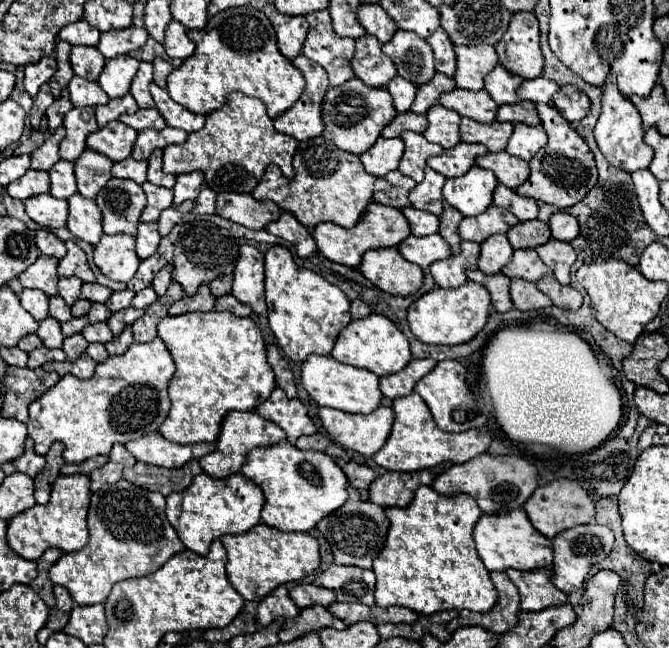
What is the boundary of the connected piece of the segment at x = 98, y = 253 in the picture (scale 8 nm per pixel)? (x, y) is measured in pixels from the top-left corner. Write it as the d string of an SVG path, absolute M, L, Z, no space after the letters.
M103 234L95 246L93 260L101 274L117 282L129 282L141 262L135 254L135 238L129 234Z

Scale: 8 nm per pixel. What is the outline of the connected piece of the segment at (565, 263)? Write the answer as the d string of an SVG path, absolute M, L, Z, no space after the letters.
M549 240L547 244L537 248L537 254L553 270L555 278L561 284L569 284L571 282L569 270L571 270L571 264L575 262L575 250L573 250L573 246L569 242Z

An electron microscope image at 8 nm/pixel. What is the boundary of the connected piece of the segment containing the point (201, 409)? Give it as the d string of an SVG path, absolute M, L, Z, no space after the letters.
M187 312L181 316L165 316L159 326L159 336L169 348L177 372L169 384L171 410L159 432L177 444L195 444L195 442L215 442L219 438L221 422L231 410L255 410L261 402L271 396L275 388L275 374L267 362L267 348L261 336L261 330L251 318L239 318L231 312Z

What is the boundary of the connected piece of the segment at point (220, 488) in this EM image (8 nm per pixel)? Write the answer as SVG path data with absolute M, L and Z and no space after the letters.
M199 474L193 478L189 490L167 496L167 518L185 548L205 556L215 538L225 534L241 534L257 526L261 522L263 504L265 496L261 494L261 488L253 486L253 482L245 482L241 474L233 474L221 480L211 478L209 474Z

